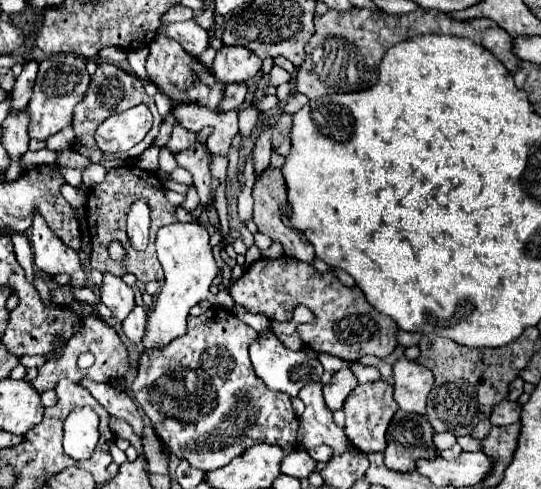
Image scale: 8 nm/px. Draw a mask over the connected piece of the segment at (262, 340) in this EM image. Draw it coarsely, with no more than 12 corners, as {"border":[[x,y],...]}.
{"border":[[273,331],[249,345],[255,373],[273,391],[297,397],[299,367],[313,359],[287,349]]}

